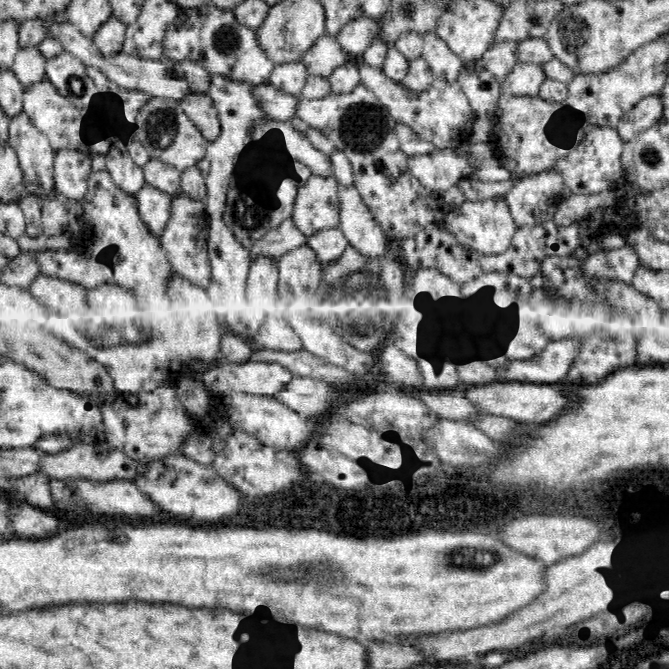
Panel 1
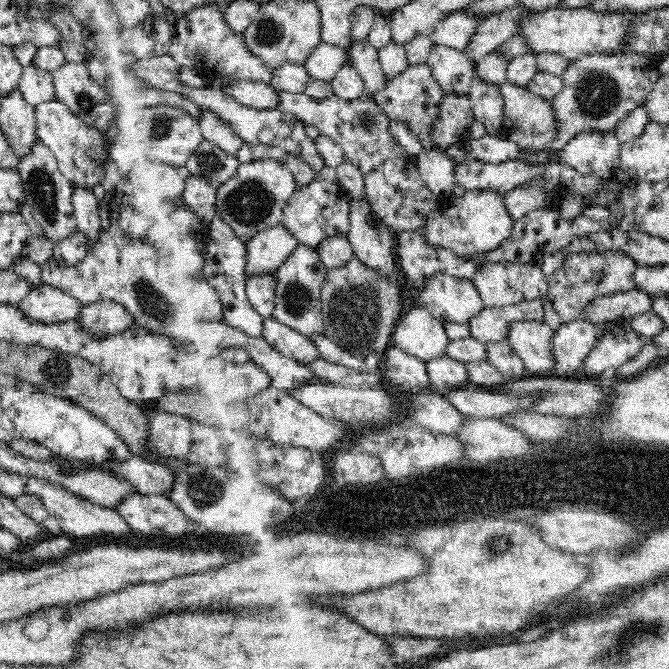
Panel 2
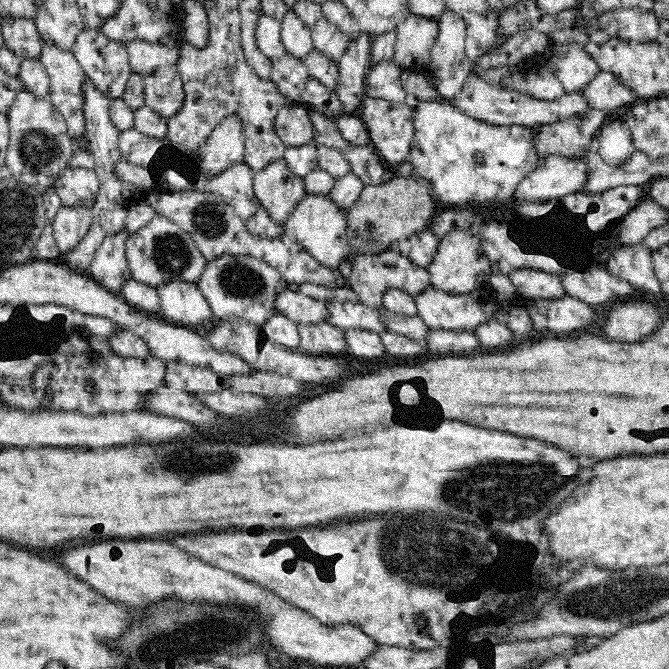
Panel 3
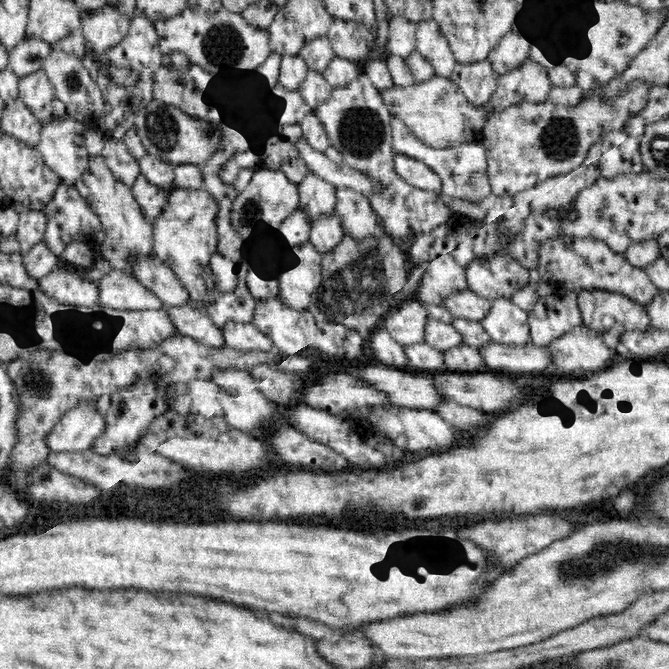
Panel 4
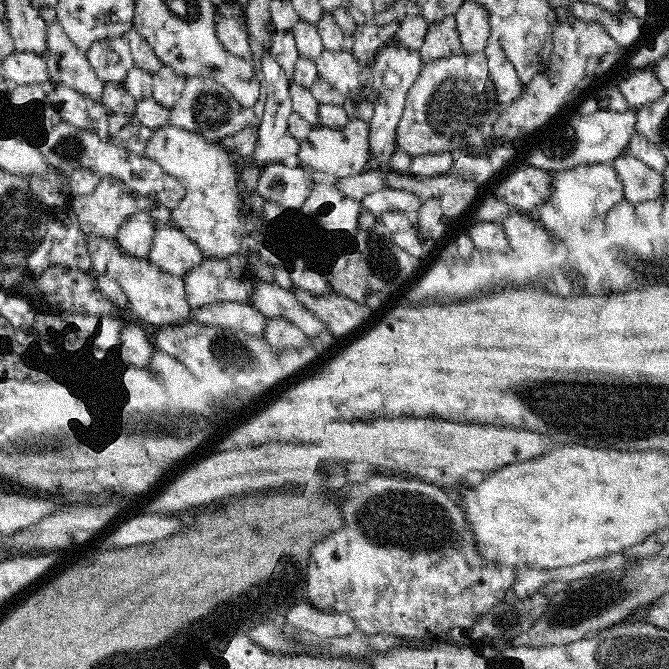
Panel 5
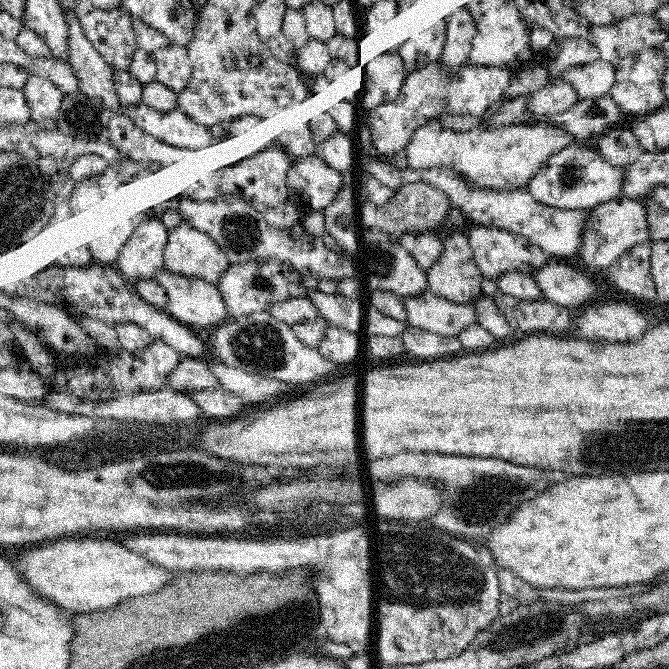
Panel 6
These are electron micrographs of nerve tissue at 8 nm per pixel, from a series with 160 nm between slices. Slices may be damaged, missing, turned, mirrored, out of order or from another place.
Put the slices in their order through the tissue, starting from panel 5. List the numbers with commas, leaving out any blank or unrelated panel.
5, 6, 3, 4, 1, 2

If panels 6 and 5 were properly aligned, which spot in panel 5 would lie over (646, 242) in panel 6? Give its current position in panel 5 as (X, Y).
(637, 206)

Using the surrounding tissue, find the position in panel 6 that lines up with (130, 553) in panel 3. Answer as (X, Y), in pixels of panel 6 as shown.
(133, 563)

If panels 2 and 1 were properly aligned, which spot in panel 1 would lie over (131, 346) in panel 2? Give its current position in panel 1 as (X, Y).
(134, 338)

